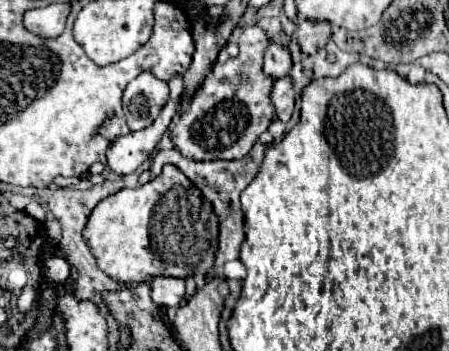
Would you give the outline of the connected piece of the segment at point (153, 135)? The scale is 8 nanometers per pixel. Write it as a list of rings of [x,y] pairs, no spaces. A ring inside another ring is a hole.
[[[175,74],[169,80],[169,88],[171,88],[171,98],[169,98],[167,106],[161,110],[159,118],[149,128],[139,130],[139,132],[129,132],[127,136],[121,136],[109,144],[107,166],[117,176],[125,176],[125,174],[135,172],[149,158],[149,154],[157,146],[161,134],[167,130],[167,126],[169,126],[169,122],[181,102],[183,76]]]

